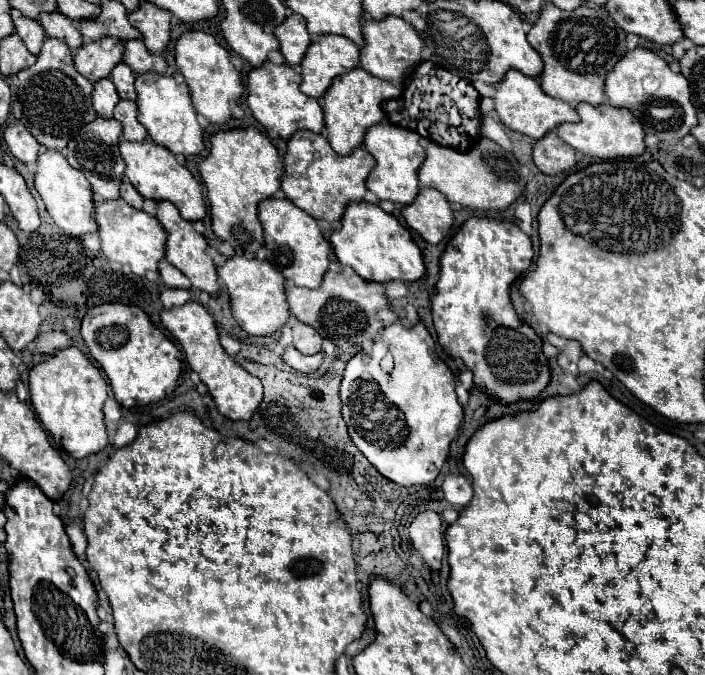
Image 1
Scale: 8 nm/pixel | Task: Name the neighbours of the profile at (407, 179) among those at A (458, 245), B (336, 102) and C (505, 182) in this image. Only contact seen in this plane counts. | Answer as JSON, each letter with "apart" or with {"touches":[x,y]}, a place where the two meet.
{"A":"apart","B":{"touches":[366,132]},"C":{"touches":[421,165]}}

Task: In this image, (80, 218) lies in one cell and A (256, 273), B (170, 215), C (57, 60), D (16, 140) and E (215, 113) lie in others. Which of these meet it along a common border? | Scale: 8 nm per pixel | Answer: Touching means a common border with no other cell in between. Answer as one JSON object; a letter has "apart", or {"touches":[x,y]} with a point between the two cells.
{"A":"apart","B":"apart","C":{"touches":[53,149]},"D":{"touches":[37,157]},"E":"apart"}

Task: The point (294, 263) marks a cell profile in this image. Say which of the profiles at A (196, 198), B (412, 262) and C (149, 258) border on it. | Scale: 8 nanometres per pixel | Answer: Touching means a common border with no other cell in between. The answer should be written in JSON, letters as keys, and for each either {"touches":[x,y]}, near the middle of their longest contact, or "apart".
{"A":"apart","B":{"touches":[330,244]},"C":"apart"}

